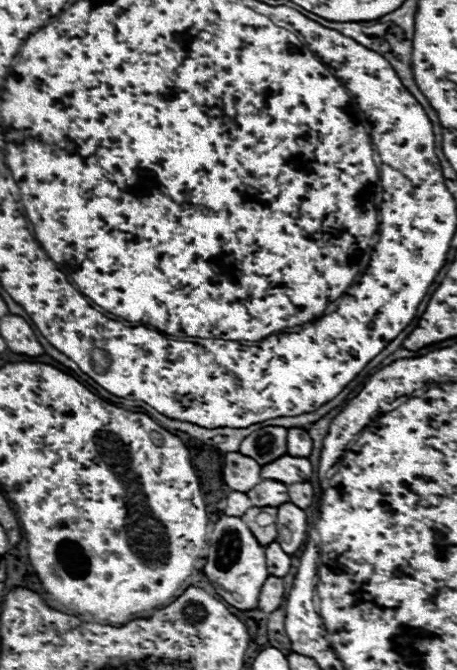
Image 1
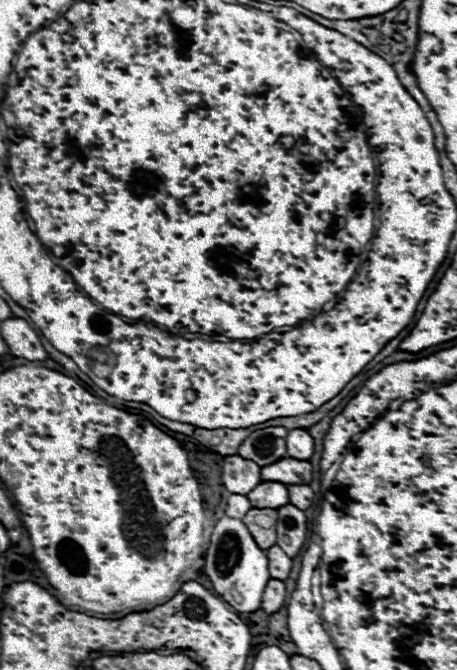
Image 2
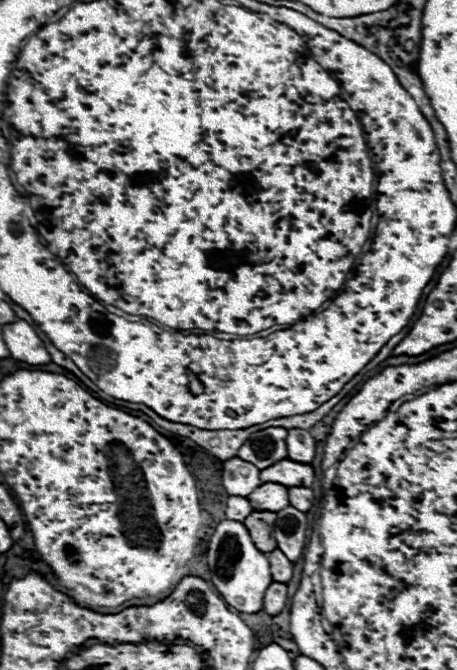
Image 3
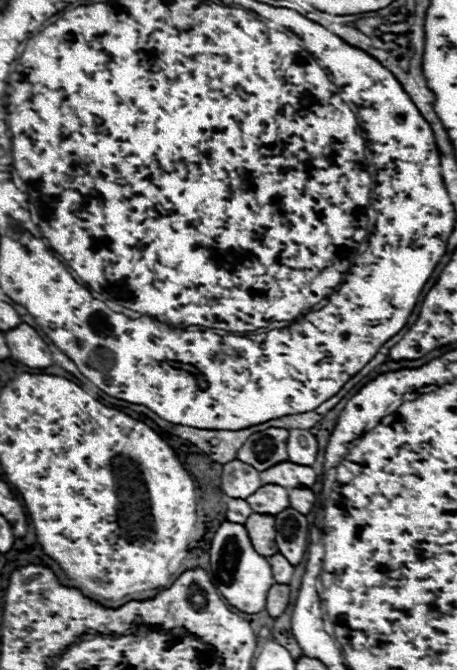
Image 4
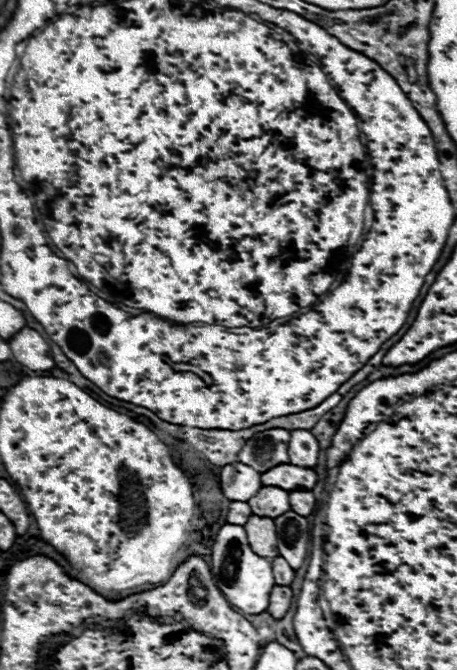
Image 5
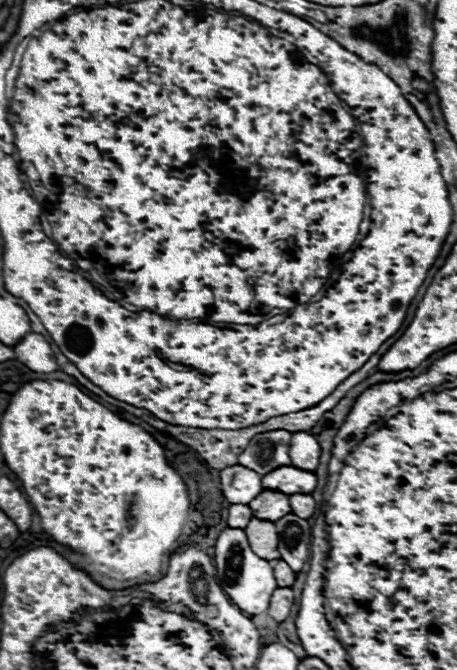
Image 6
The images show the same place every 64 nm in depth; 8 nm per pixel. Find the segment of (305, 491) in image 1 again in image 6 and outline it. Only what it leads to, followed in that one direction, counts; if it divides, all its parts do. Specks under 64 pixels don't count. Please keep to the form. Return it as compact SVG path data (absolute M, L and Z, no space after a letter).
M290 494L290 506L292 506L292 514L298 514L298 518L310 518L316 510L316 502L310 494Z

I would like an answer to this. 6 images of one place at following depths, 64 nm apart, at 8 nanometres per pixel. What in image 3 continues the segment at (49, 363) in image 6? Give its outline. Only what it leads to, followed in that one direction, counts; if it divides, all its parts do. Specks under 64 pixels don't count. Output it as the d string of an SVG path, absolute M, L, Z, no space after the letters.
M16 320L14 324L6 324L2 326L2 334L12 358L30 366L42 366L50 362L50 354L46 352L44 342L28 322Z

